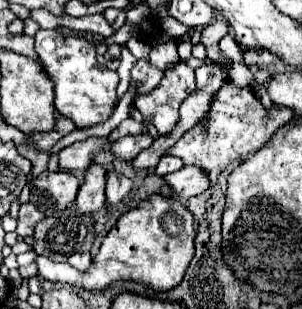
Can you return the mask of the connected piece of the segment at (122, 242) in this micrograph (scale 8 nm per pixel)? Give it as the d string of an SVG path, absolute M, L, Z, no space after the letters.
M151 196L119 218L119 222L103 238L89 272L79 272L67 262L53 262L43 256L37 256L35 262L39 266L41 280L71 284L89 292L103 292L115 282L137 282L155 292L169 292L181 284L185 270L189 268L189 262L195 254L193 240L195 226L189 210L177 200Z

